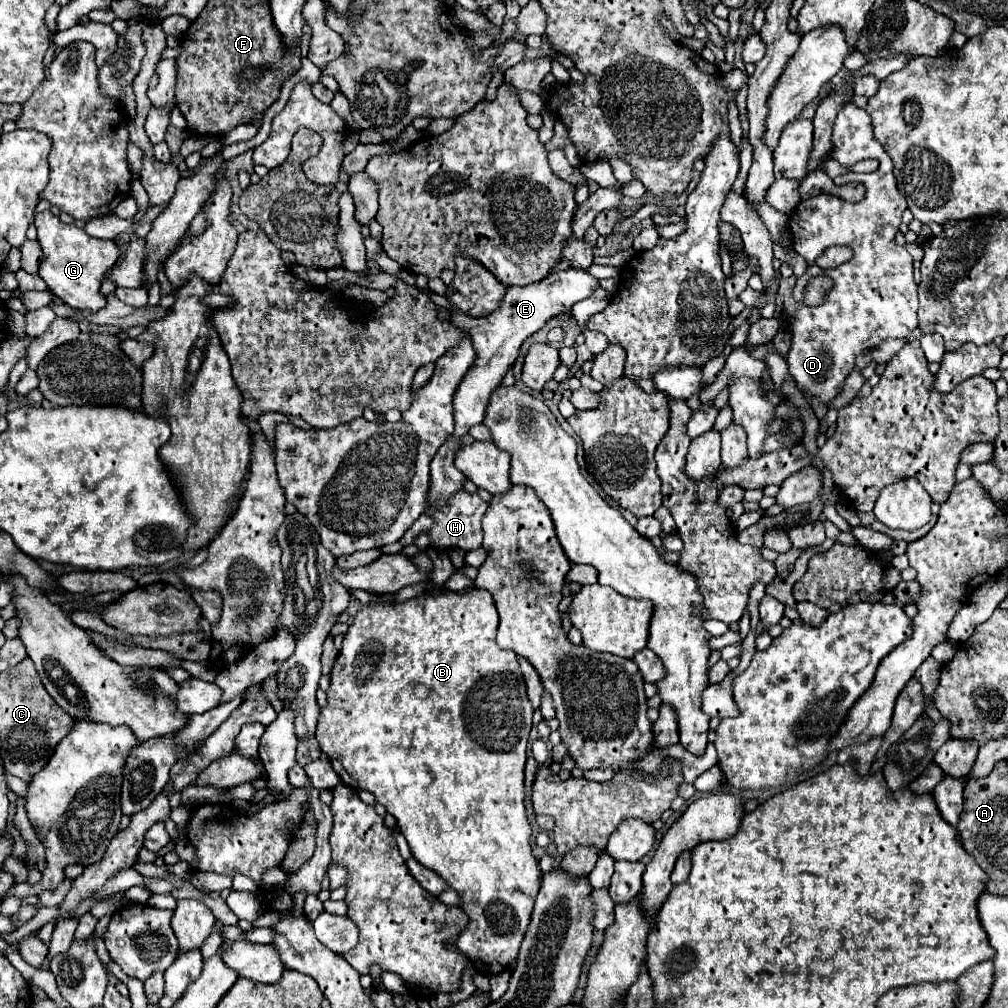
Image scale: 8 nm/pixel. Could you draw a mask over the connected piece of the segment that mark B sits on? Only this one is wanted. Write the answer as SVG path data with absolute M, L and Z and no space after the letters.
M470 588L466 592L426 592L402 604L366 604L354 616L348 632L344 636L344 646L334 662L330 674L330 690L328 690L328 706L322 708L316 740L320 750L328 754L332 768L340 776L340 780L354 790L368 790L376 796L376 800L398 820L400 832L404 834L412 856L424 864L426 868L440 874L462 898L462 910L468 914L470 922L466 930L462 930L458 938L458 948L470 958L474 968L480 974L492 976L504 972L512 960L518 956L520 942L524 938L524 930L530 922L532 906L540 888L540 868L538 860L532 856L530 846L530 822L524 810L524 762L526 762L526 744L532 724L532 704L526 696L526 684L518 666L518 658L512 650L502 650L496 644L496 628L498 628L498 612L492 596L486 590Z

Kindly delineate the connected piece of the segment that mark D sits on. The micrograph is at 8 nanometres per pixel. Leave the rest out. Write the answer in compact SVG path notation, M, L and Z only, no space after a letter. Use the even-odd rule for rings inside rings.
M848 104L840 110L832 132L832 158L840 164L856 164L860 160L878 160L880 166L870 174L848 172L834 178L834 184L860 182L866 188L866 196L860 202L846 202L832 194L820 194L816 198L802 200L790 216L792 248L806 260L814 262L828 246L840 244L854 250L852 260L838 268L824 270L810 264L806 274L798 278L794 286L794 300L798 302L796 314L792 314L792 348L786 356L790 376L800 388L806 388L822 404L828 404L840 394L846 376L854 368L854 358L866 348L874 348L888 338L906 338L918 326L918 286L912 278L912 256L904 246L896 246L894 236L906 210L906 198L896 188L892 174L892 162L886 150L872 136L872 122L866 110ZM830 276L832 290L824 296L824 304L806 306L804 290L810 278Z

